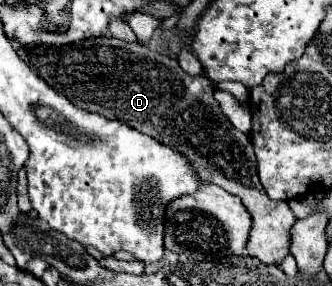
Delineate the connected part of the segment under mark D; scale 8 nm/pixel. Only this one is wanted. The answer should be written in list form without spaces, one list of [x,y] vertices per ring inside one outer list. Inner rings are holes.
[[[110,36],[48,50],[48,54],[28,58],[28,62],[44,82],[54,90],[62,90],[72,104],[152,134],[158,142],[188,156],[204,182],[218,184],[236,194],[252,214],[252,238],[246,246],[252,258],[258,258],[262,264],[280,264],[290,254],[290,230],[296,216],[286,202],[274,202],[266,196],[256,174],[250,138],[220,114],[212,98],[212,82],[204,74],[190,76],[180,68],[178,60],[152,52],[138,42],[130,44]]]

